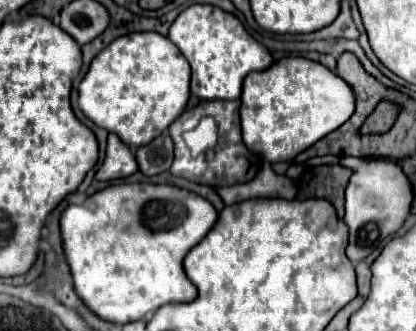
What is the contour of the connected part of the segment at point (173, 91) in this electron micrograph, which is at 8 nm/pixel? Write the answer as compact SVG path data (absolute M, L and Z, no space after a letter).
M129 33L111 41L95 55L79 85L79 107L97 127L119 135L119 139L127 145L141 147L159 137L183 113L189 99L189 75L191 71L187 59L167 37L159 33Z

